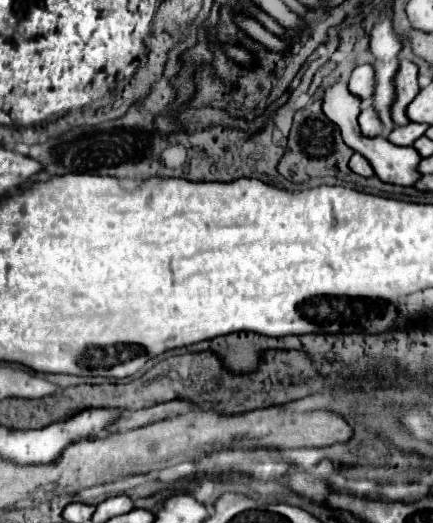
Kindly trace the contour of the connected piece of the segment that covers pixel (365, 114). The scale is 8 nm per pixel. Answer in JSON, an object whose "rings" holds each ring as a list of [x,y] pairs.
{"rings":[[[366,106],[360,112],[358,122],[360,122],[360,130],[362,130],[364,136],[372,138],[372,136],[380,136],[382,134],[382,122],[380,122],[380,118],[378,118],[378,114],[376,114],[376,110],[372,106]]]}

